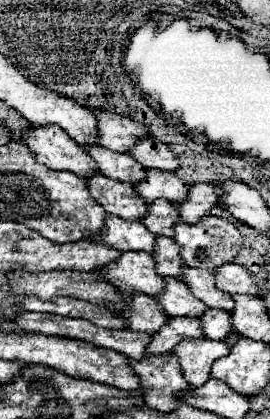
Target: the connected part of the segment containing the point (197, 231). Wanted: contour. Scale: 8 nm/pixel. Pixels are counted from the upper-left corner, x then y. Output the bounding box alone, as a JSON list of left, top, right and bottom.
[172,215,242,271]

